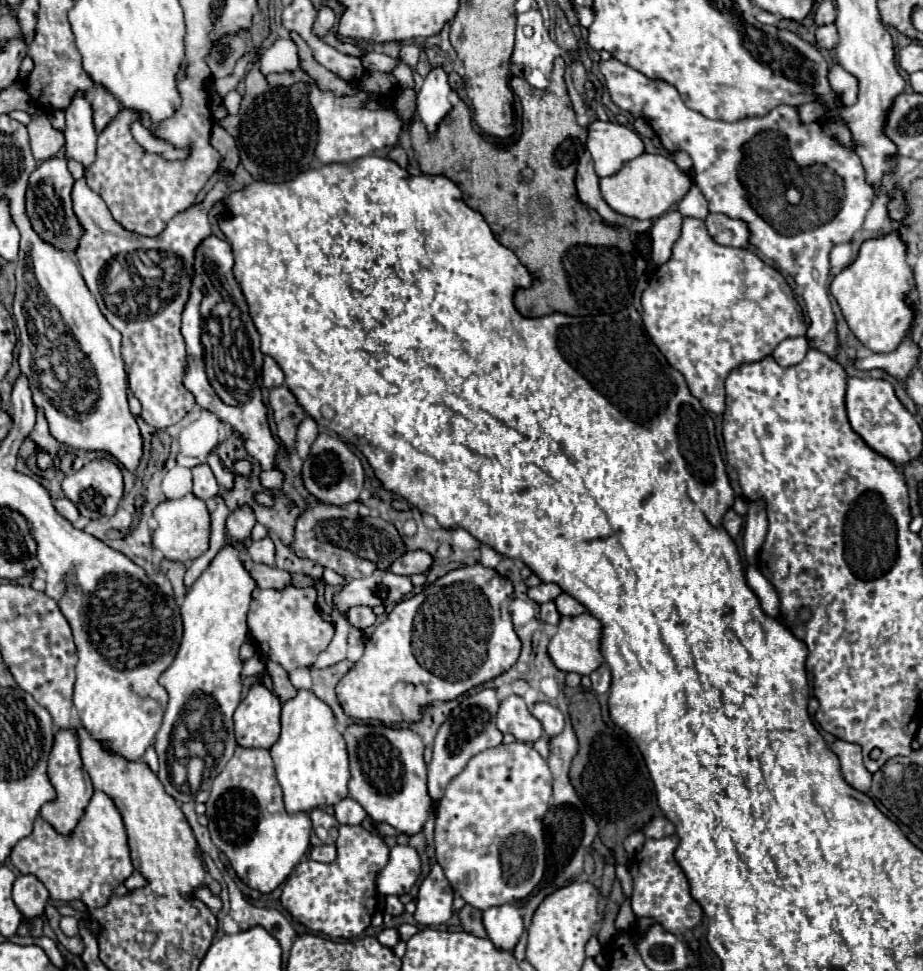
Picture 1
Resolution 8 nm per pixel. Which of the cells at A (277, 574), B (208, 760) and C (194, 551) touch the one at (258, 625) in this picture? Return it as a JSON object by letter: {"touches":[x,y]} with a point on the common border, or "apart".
{"A":{"touches":[273,588]},"B":{"touches":[247,612]},"C":"apart"}

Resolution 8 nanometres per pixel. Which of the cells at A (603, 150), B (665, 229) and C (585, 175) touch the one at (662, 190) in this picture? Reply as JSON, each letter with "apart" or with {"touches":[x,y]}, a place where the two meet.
{"A":{"touches":[622,164]},"B":{"touches":[661,214]},"C":{"touches":[611,206]}}

